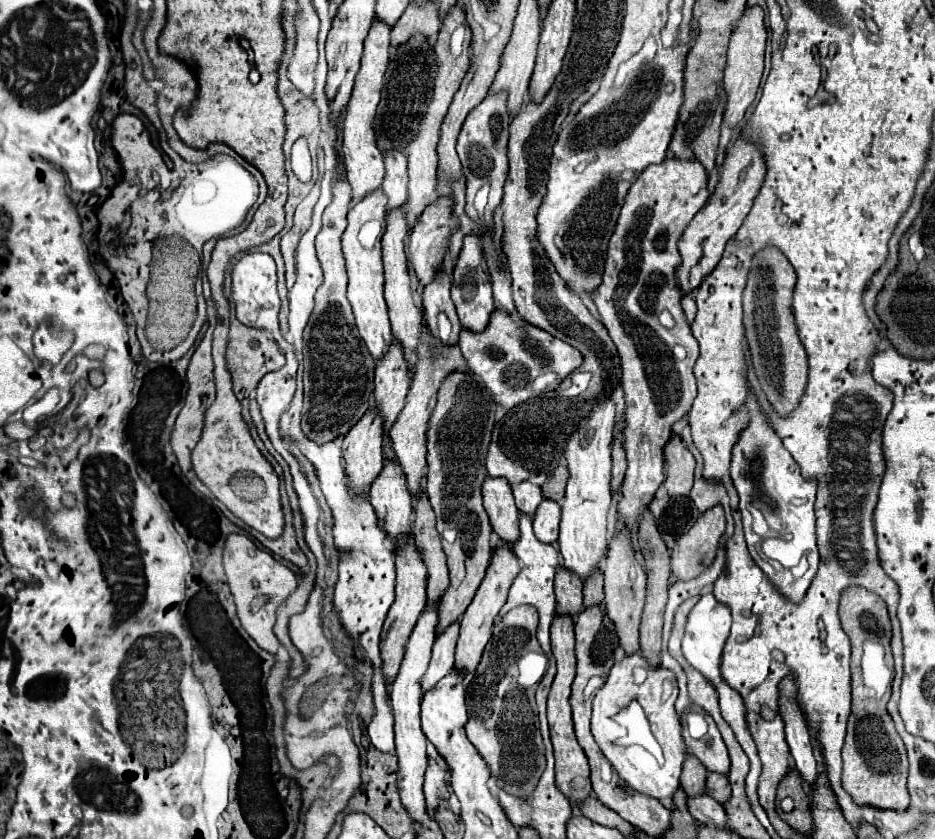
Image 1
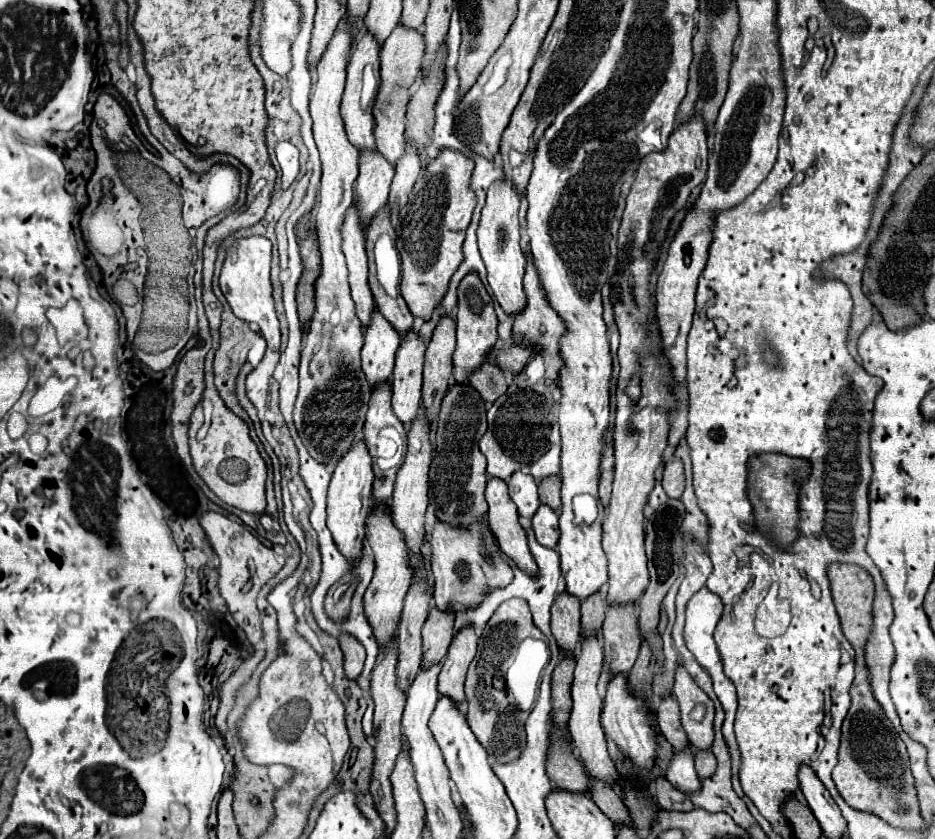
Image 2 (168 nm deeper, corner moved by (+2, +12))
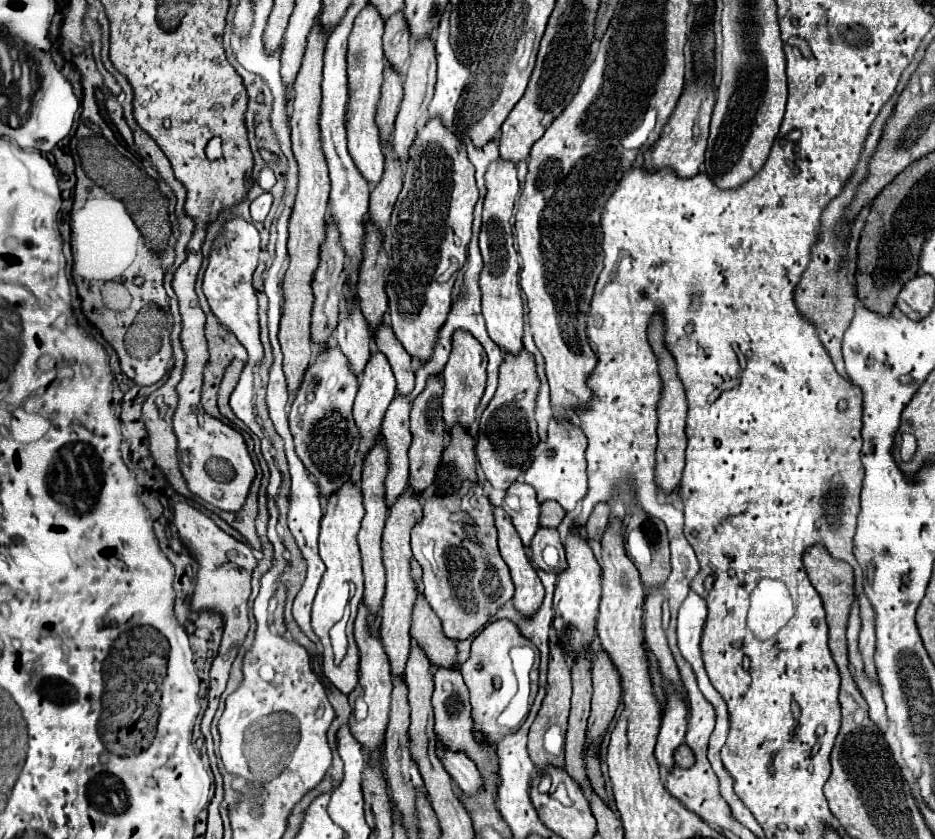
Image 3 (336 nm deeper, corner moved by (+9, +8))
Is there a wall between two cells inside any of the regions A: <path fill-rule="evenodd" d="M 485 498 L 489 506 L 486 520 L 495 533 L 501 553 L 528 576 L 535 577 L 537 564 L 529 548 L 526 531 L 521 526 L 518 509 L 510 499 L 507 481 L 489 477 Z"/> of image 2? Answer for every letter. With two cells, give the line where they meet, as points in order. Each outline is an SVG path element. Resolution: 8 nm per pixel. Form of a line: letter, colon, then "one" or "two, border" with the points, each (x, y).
A: one

